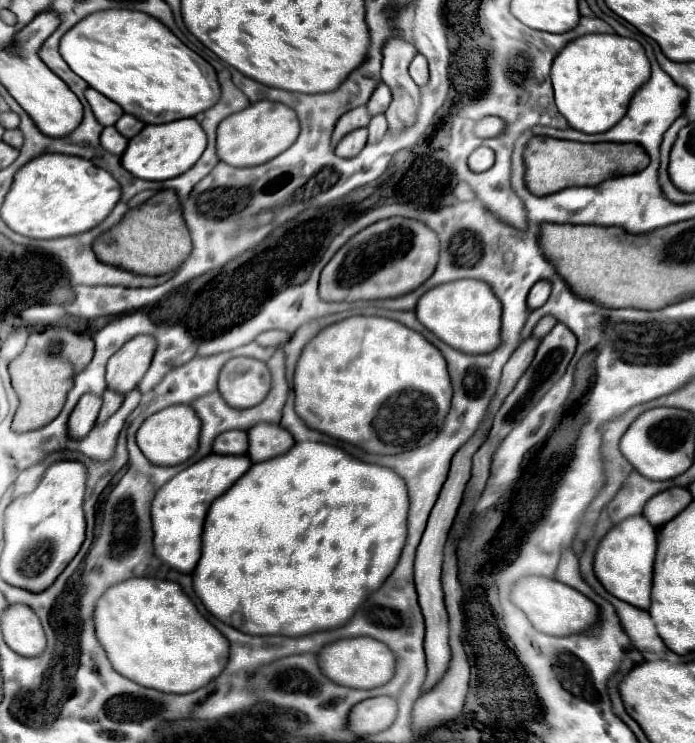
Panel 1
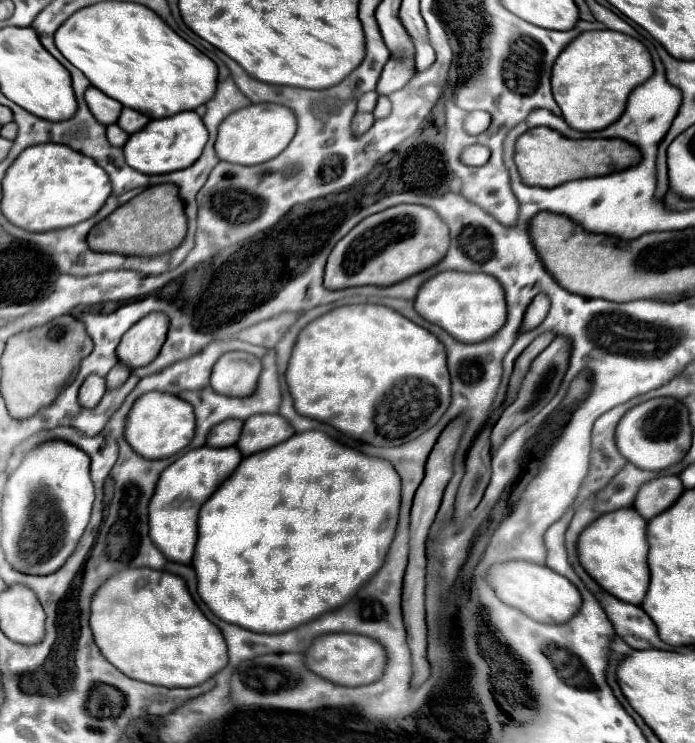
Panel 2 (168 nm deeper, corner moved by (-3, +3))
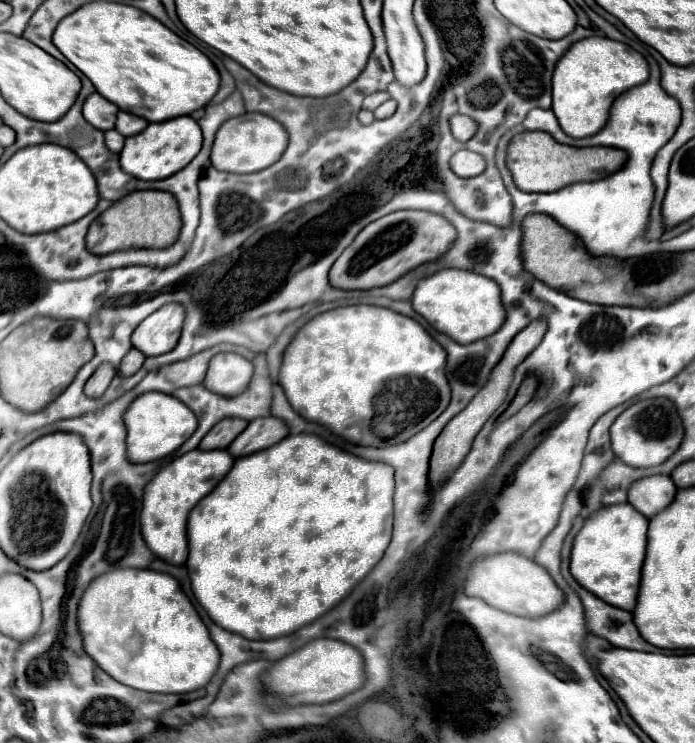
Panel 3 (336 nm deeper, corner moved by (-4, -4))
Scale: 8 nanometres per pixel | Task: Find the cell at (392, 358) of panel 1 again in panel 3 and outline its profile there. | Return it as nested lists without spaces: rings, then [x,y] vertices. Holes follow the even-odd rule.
[[[342,306],[312,318],[294,336],[284,352],[280,386],[292,408],[310,422],[332,426],[338,434],[360,446],[388,448],[416,436],[432,424],[450,404],[444,348],[412,318],[380,306]],[[386,398],[386,404],[378,400]]]

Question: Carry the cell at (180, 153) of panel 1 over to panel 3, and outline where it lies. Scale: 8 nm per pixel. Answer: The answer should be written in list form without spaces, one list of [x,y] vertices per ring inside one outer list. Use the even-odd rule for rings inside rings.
[[[178,116],[174,120],[148,124],[138,136],[126,138],[124,150],[120,152],[122,170],[138,180],[162,180],[182,168],[186,168],[202,148],[202,130],[192,116]]]

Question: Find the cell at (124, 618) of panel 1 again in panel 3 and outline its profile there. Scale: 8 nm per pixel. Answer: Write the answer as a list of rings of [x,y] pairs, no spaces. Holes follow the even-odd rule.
[[[114,568],[114,572],[98,576],[96,580],[92,580],[90,588],[86,588],[80,600],[78,626],[88,656],[118,682],[138,690],[164,692],[164,694],[192,692],[208,686],[220,664],[218,646],[210,640],[206,624],[200,620],[192,602],[182,592],[178,580],[164,572]]]

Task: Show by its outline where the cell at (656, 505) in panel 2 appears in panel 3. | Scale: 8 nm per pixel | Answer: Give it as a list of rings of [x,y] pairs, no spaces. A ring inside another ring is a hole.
[[[650,476],[638,480],[634,488],[630,488],[628,502],[642,512],[646,518],[656,516],[666,508],[676,496],[676,486],[668,476]]]

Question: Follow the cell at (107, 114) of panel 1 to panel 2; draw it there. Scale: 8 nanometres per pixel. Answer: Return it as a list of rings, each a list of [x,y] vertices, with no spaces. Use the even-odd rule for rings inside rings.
[[[89,87],[85,91],[85,101],[87,101],[89,111],[95,115],[95,119],[103,125],[115,123],[121,115],[121,109],[123,109],[123,105],[119,101],[107,97],[105,93],[101,93],[99,89],[93,89],[93,87]]]

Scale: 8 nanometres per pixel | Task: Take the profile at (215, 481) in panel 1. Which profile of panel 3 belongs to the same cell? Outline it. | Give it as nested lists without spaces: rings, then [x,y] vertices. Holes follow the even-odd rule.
[[[200,448],[182,454],[174,462],[154,476],[150,486],[146,486],[146,500],[142,508],[142,536],[146,536],[148,548],[154,556],[162,558],[170,564],[184,564],[188,556],[188,538],[186,538],[186,522],[190,510],[208,496],[214,486],[230,472],[234,466],[234,458],[228,450],[210,450],[204,452]]]

